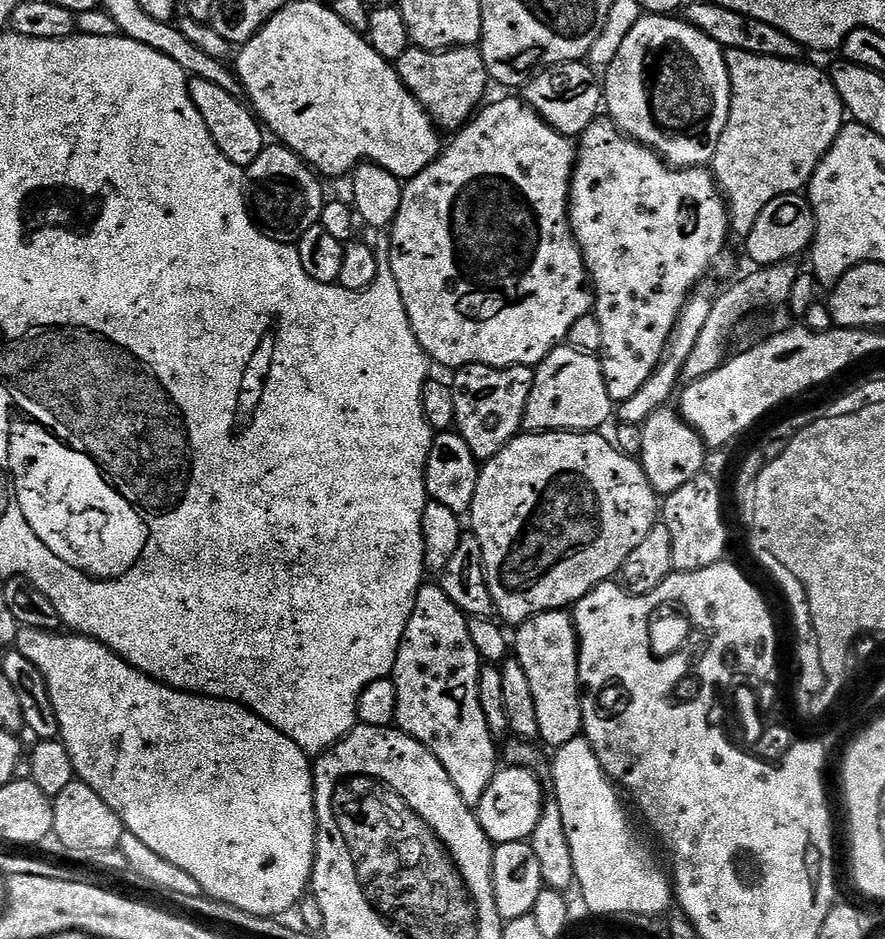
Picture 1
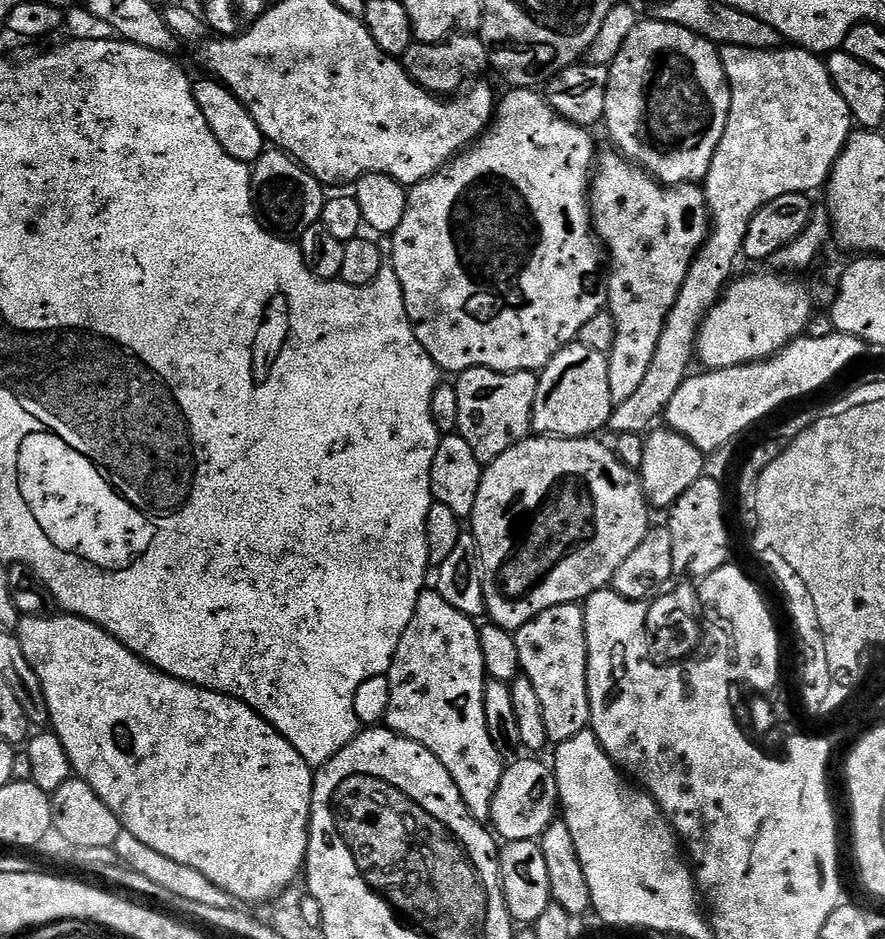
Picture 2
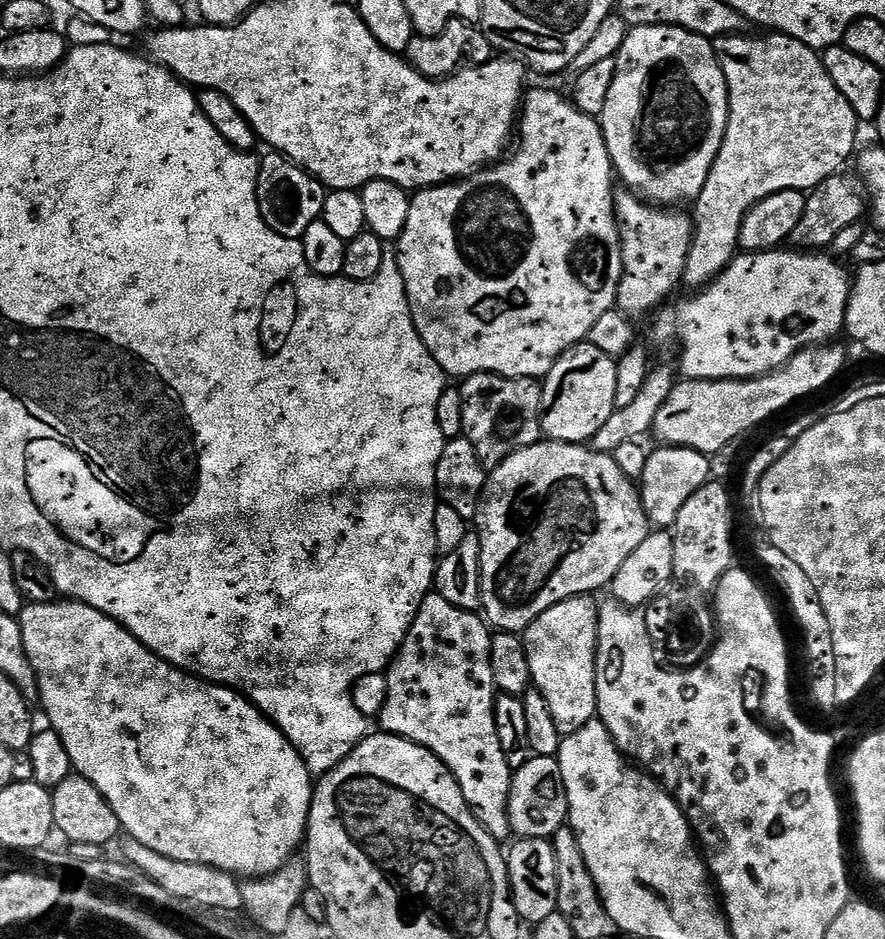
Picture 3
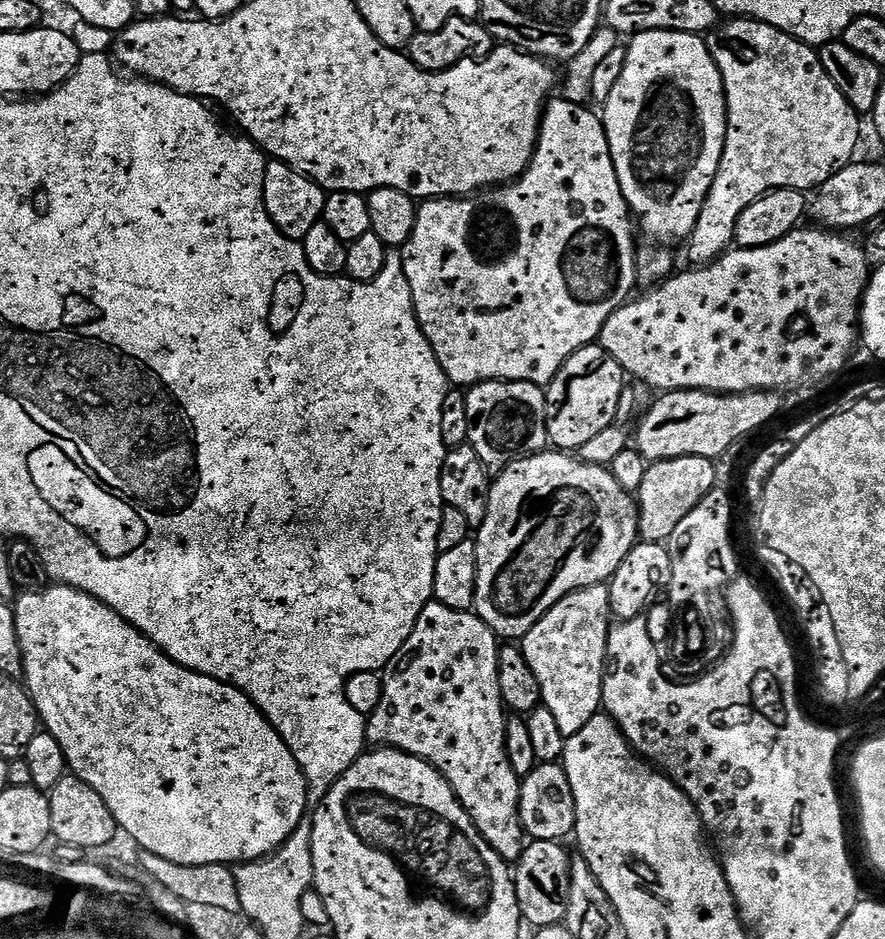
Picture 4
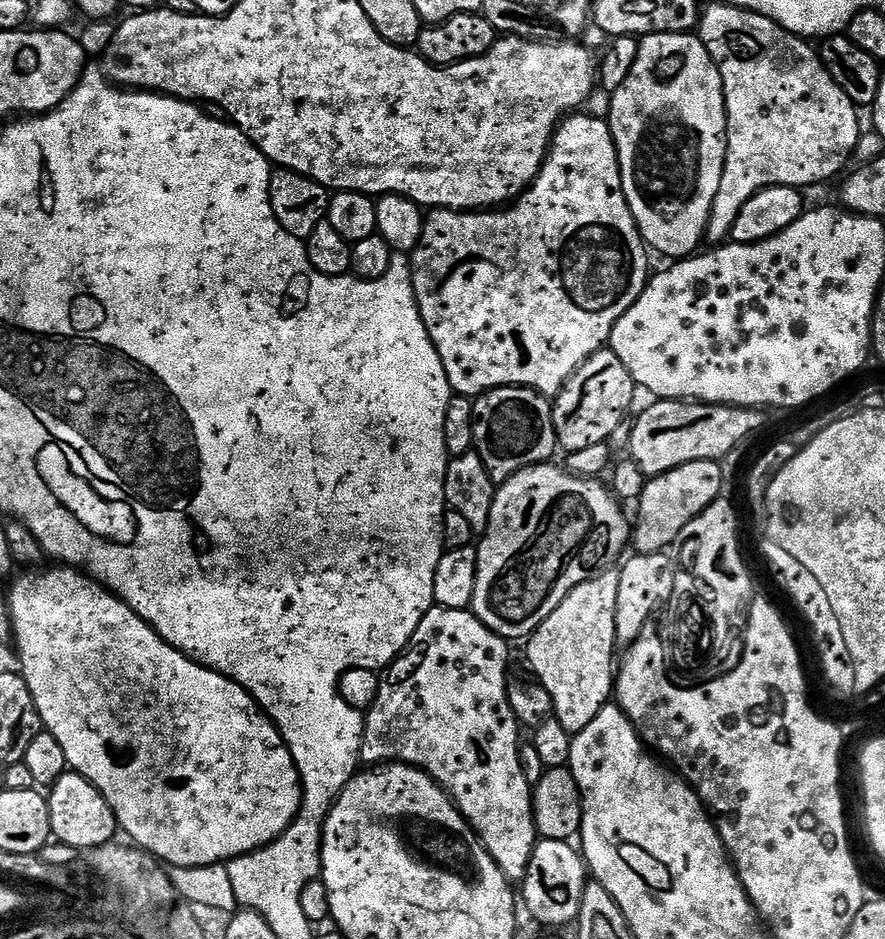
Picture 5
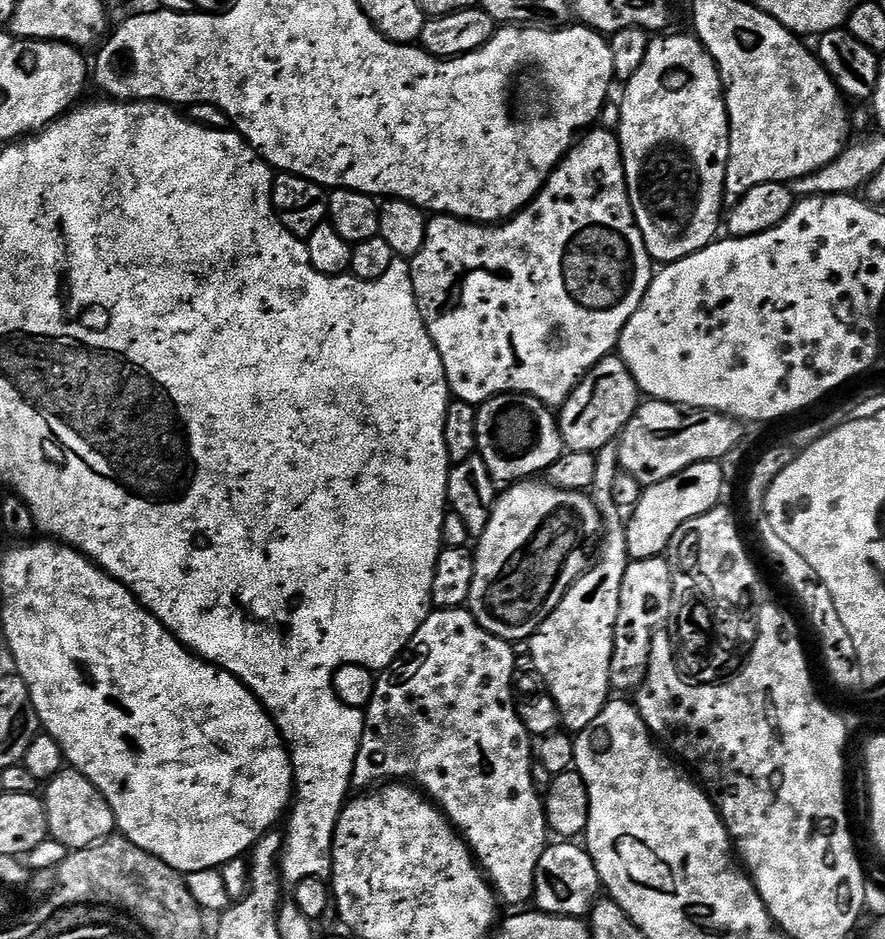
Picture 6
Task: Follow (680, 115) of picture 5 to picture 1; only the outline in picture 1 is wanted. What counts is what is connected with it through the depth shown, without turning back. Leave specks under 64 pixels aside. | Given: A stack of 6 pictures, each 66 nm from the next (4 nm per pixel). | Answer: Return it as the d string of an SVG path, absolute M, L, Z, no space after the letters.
M644 14L623 39L618 54L603 73L603 107L612 123L625 136L632 137L639 144L658 153L664 163L674 168L711 165L718 150L718 138L722 138L722 130L726 130L732 97L724 54L725 49L714 42L714 38L702 34L702 30L688 23L687 19L677 18L675 15Z

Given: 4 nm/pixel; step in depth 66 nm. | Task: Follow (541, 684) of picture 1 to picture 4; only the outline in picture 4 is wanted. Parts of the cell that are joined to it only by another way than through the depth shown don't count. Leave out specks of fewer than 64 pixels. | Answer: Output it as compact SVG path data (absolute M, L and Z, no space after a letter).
M608 584L571 592L524 636L522 647L530 670L542 686L543 707L554 714L564 737L578 734L604 703L604 670L608 663L608 630L613 619Z

